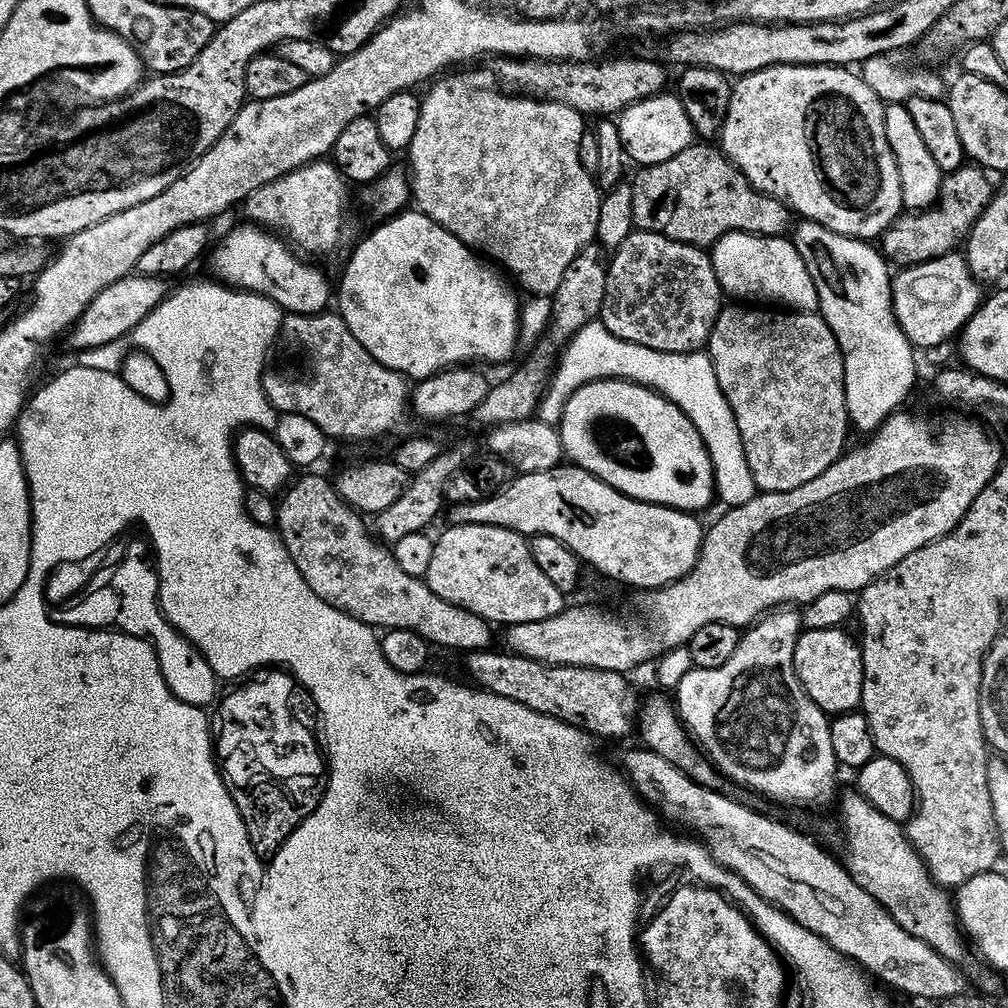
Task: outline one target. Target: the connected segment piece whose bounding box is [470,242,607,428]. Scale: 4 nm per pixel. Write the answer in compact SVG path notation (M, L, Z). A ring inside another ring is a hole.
M590 243L575 256L562 272L562 280L550 297L549 328L533 343L535 355L526 359L508 378L491 385L486 398L470 413L476 423L493 428L499 424L531 419L539 407L540 395L545 393L552 374L552 364L547 356L555 357L560 347L570 340L582 326L593 323L600 315L602 298L605 296L605 274L603 249Z

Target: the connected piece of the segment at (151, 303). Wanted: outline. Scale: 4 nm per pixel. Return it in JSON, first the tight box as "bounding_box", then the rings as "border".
{"bounding_box":[70,274,166,348],"border":[[[129,274],[106,286],[86,306],[86,310],[72,325],[70,337],[76,348],[100,348],[103,344],[112,344],[119,336],[136,328],[144,319],[155,313],[156,307],[166,295],[166,289],[159,275]]]}

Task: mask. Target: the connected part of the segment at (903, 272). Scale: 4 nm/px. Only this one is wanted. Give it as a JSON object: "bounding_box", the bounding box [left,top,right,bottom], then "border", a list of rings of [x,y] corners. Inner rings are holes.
{"bounding_box":[892,250,982,349],"border":[[[955,250],[941,256],[933,256],[931,260],[924,260],[921,264],[901,267],[892,278],[892,309],[906,338],[913,346],[917,349],[936,348],[943,340],[948,340],[951,336],[953,339],[964,327],[964,323],[976,313],[982,303],[980,288],[981,281],[972,275],[968,261]]]}

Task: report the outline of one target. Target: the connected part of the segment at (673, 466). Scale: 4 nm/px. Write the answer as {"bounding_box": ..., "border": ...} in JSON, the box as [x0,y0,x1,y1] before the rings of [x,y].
{"bounding_box":[558,378,714,514],"border":[[[597,378],[591,380],[588,384],[583,384],[574,394],[570,394],[564,401],[564,410],[558,416],[558,429],[561,436],[561,444],[564,447],[564,456],[577,468],[584,468],[590,474],[602,478],[610,486],[614,486],[622,494],[626,494],[635,500],[645,500],[651,504],[665,504],[667,508],[682,508],[686,512],[693,514],[699,513],[699,508],[707,506],[711,500],[714,500],[714,474],[712,473],[712,463],[710,454],[690,418],[674,402],[670,402],[665,396],[653,388],[647,388],[645,384],[637,382],[632,378]]]}

